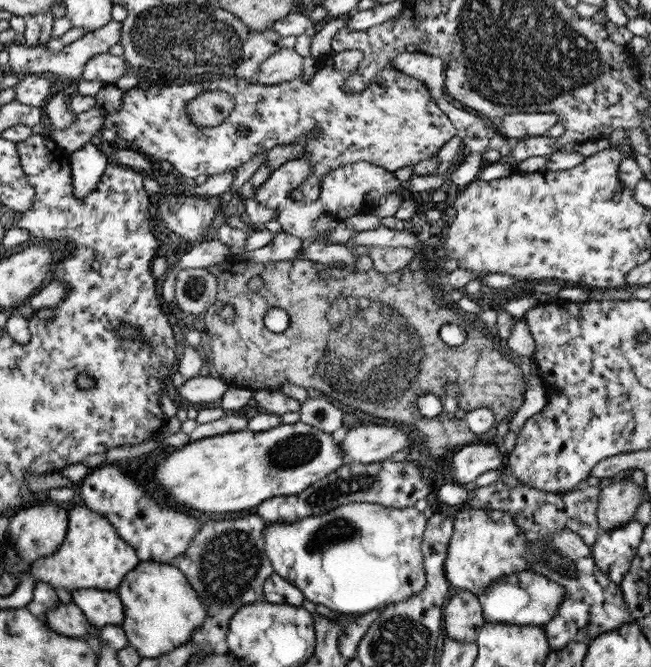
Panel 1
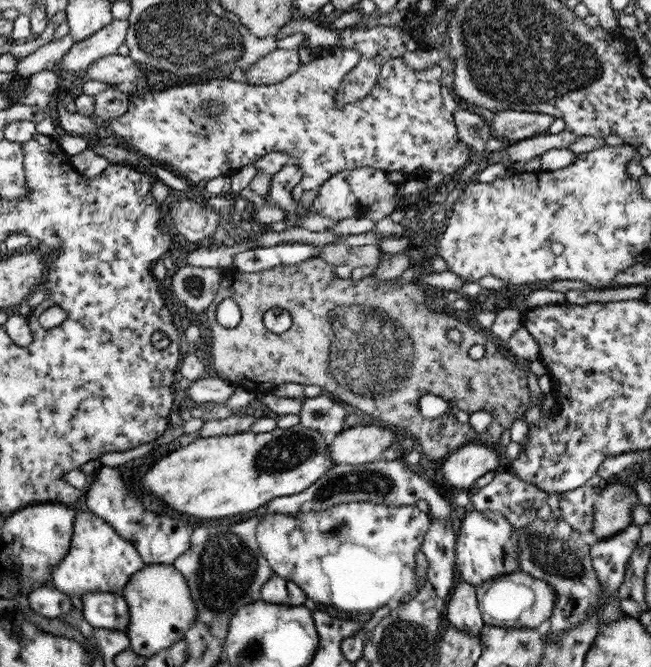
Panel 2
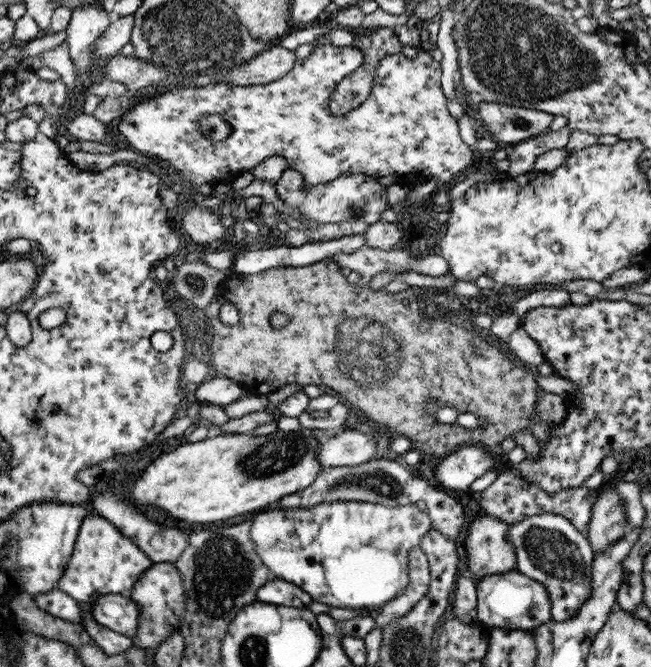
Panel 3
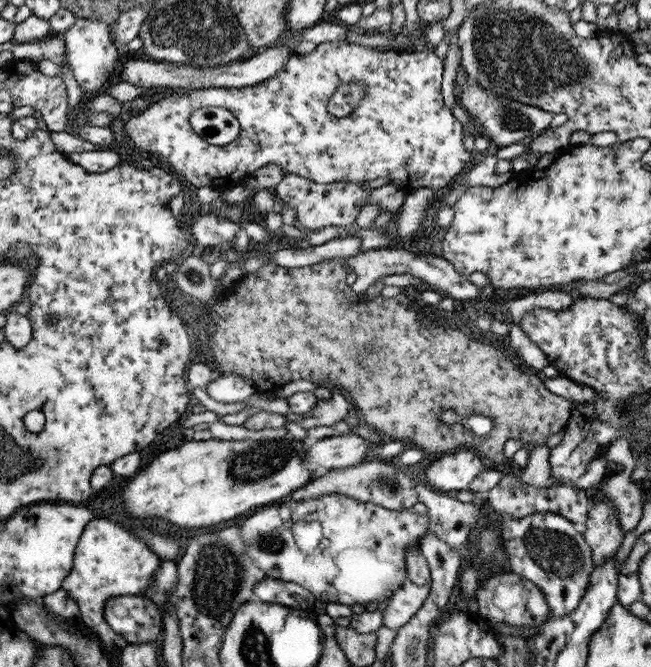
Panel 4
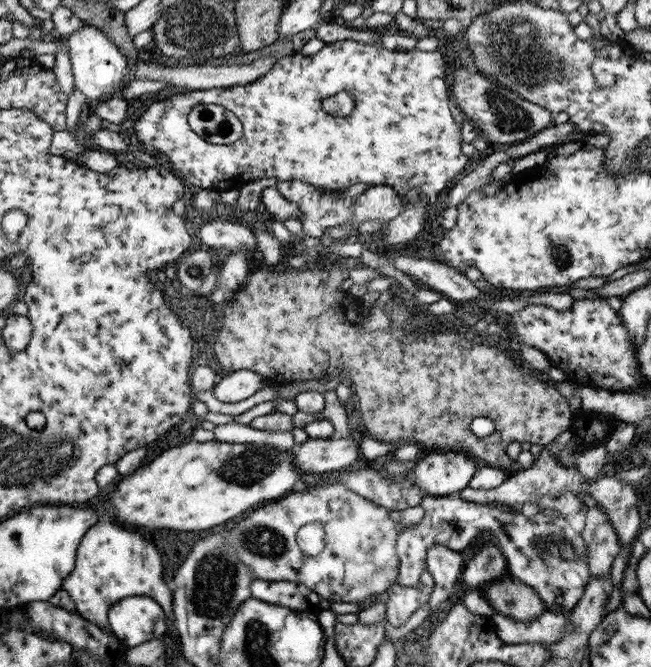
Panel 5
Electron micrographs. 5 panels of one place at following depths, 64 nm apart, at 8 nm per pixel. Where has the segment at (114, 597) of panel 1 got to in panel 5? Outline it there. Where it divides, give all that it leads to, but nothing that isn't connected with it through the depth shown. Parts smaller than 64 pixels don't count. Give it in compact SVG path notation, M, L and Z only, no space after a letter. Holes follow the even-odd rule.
M148 596L120 598L106 613L110 632L127 647L160 638L168 630L163 609Z

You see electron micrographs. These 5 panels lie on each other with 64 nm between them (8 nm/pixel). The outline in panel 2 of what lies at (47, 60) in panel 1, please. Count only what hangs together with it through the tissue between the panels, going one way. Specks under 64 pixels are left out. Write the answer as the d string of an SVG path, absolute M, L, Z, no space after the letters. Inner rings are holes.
M113 19L84 40L73 43L58 60L58 68L65 72L77 72L85 69L93 61L115 53L117 47L124 43L127 28L127 20Z

